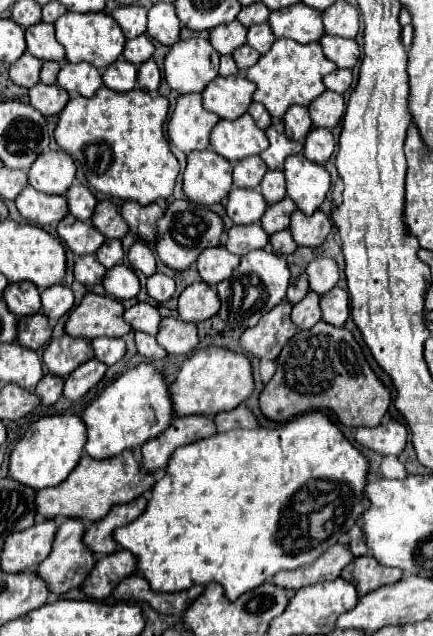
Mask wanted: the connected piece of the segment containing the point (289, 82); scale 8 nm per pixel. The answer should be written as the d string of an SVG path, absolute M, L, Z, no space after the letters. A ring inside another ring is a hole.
M275 40L271 50L259 56L257 64L251 66L245 76L257 86L253 100L261 102L273 118L283 118L285 110L293 104L309 106L325 90L323 76L335 68L337 66L323 56L319 42L299 44L295 40Z

